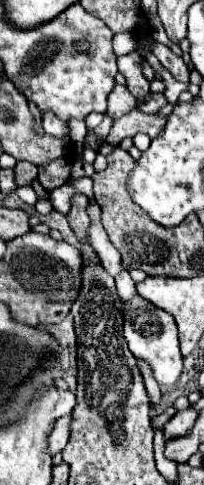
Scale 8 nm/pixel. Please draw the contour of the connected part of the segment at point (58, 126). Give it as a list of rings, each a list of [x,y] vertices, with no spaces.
[[[42,112],[42,128],[52,136],[68,136],[68,124],[62,122],[54,112]]]

